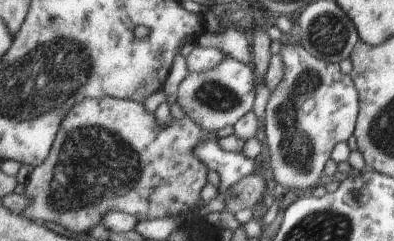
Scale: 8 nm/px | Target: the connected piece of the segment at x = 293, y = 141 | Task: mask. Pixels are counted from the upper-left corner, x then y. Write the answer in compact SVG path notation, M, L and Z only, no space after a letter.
M282 43L279 57L283 66L282 78L270 90L262 125L273 179L290 191L291 188L308 188L316 184L326 158L331 156L330 150L353 134L360 111L360 98L350 76L340 74L336 64L309 55L299 43Z

